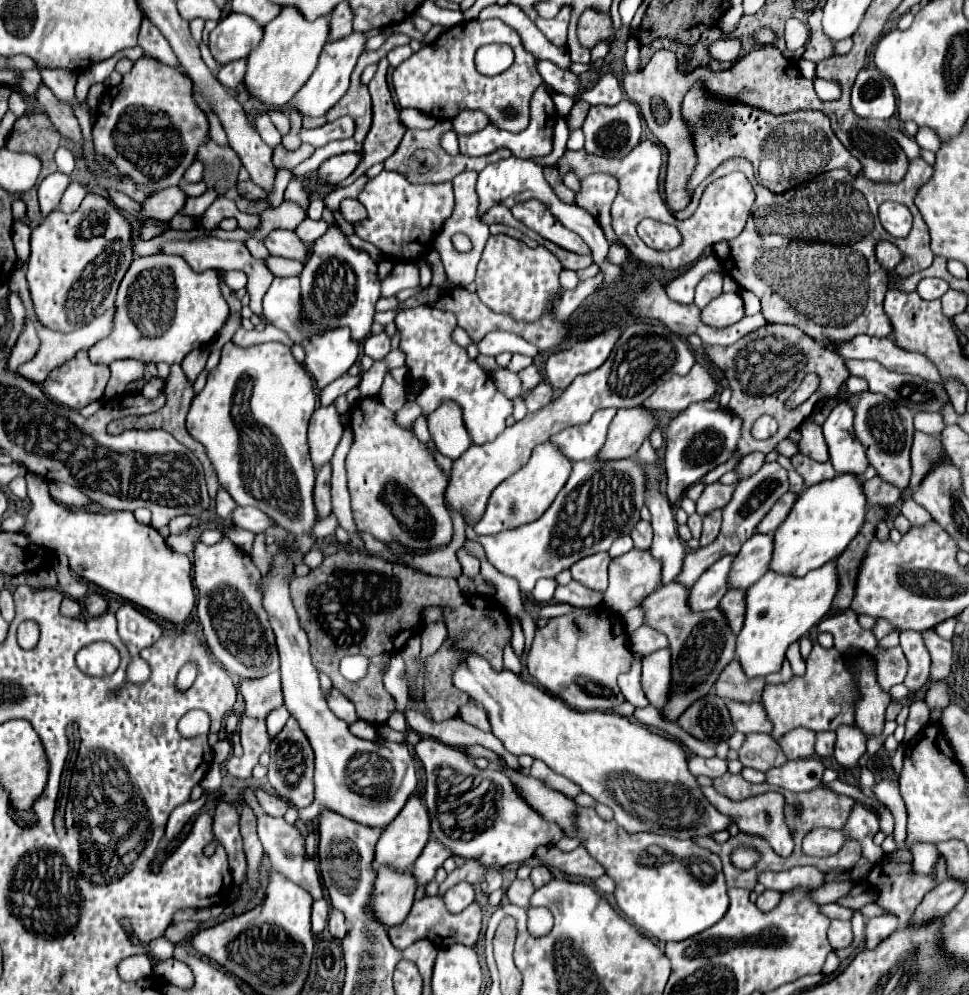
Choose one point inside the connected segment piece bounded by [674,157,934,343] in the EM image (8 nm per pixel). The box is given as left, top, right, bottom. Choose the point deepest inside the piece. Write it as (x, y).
(809, 255)

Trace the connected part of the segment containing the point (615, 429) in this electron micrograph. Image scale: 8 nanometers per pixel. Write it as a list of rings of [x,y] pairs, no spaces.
[[[620,409],[610,423],[608,437],[598,459],[616,461],[616,459],[630,459],[636,455],[644,439],[656,429],[656,419],[648,409]]]

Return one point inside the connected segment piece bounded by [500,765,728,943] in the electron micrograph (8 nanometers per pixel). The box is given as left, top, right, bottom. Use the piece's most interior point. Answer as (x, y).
(671, 889)

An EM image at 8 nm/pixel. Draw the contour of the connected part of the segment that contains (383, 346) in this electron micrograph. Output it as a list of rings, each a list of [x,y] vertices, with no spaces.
[[[380,333],[380,335],[370,335],[366,341],[364,341],[364,353],[372,359],[384,359],[390,351],[390,339],[386,333]]]

